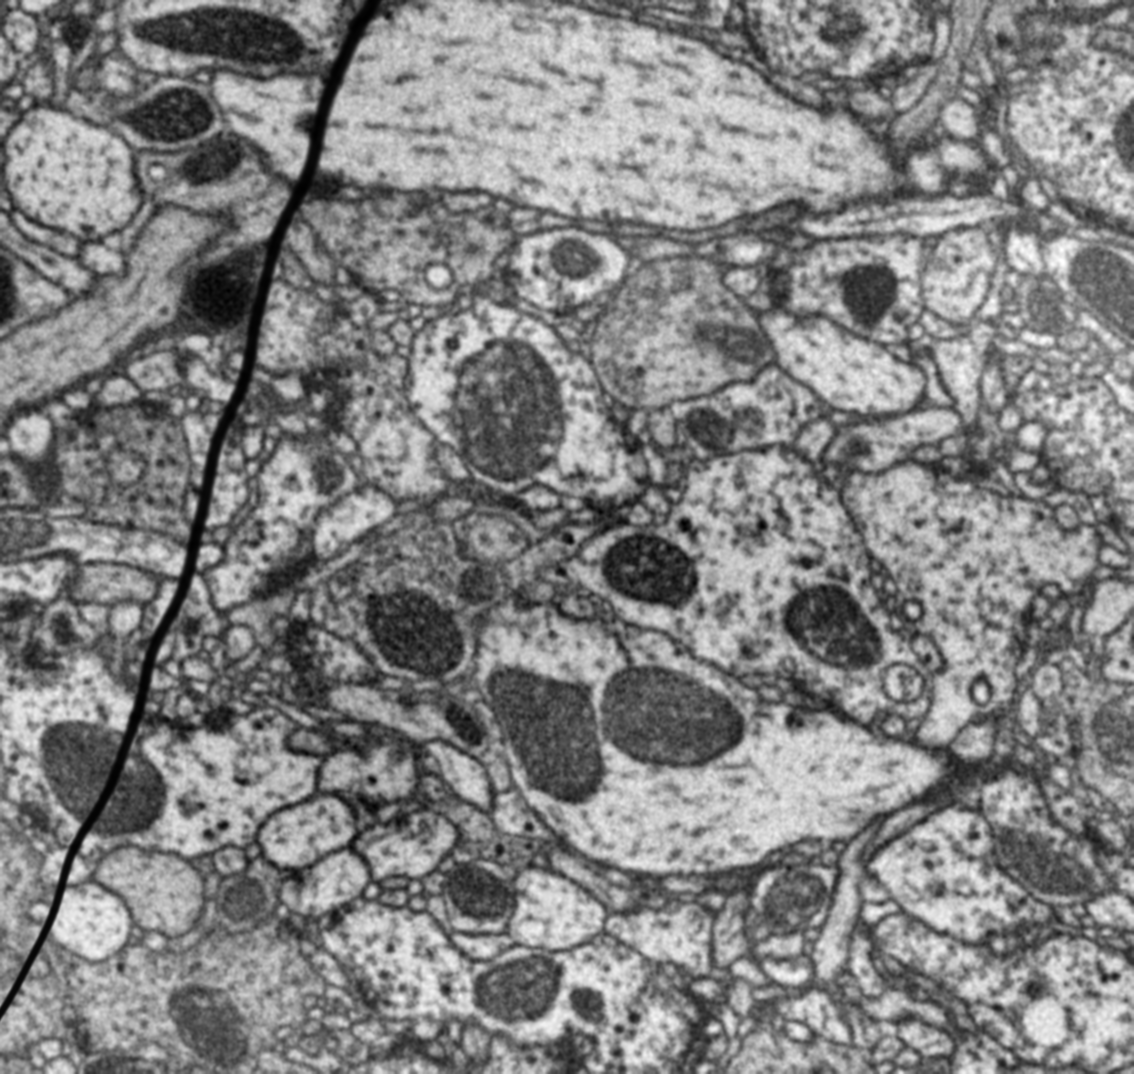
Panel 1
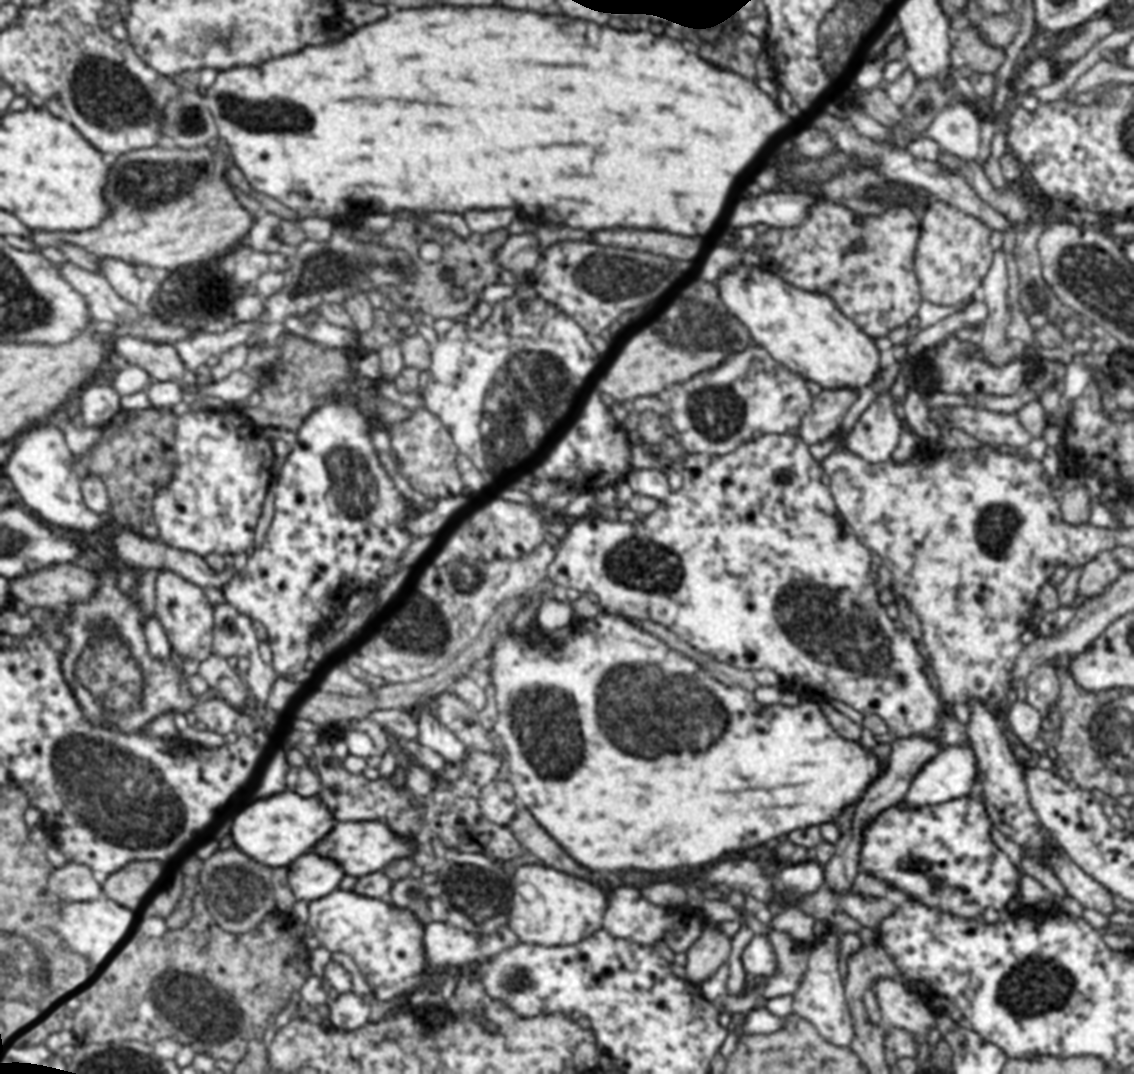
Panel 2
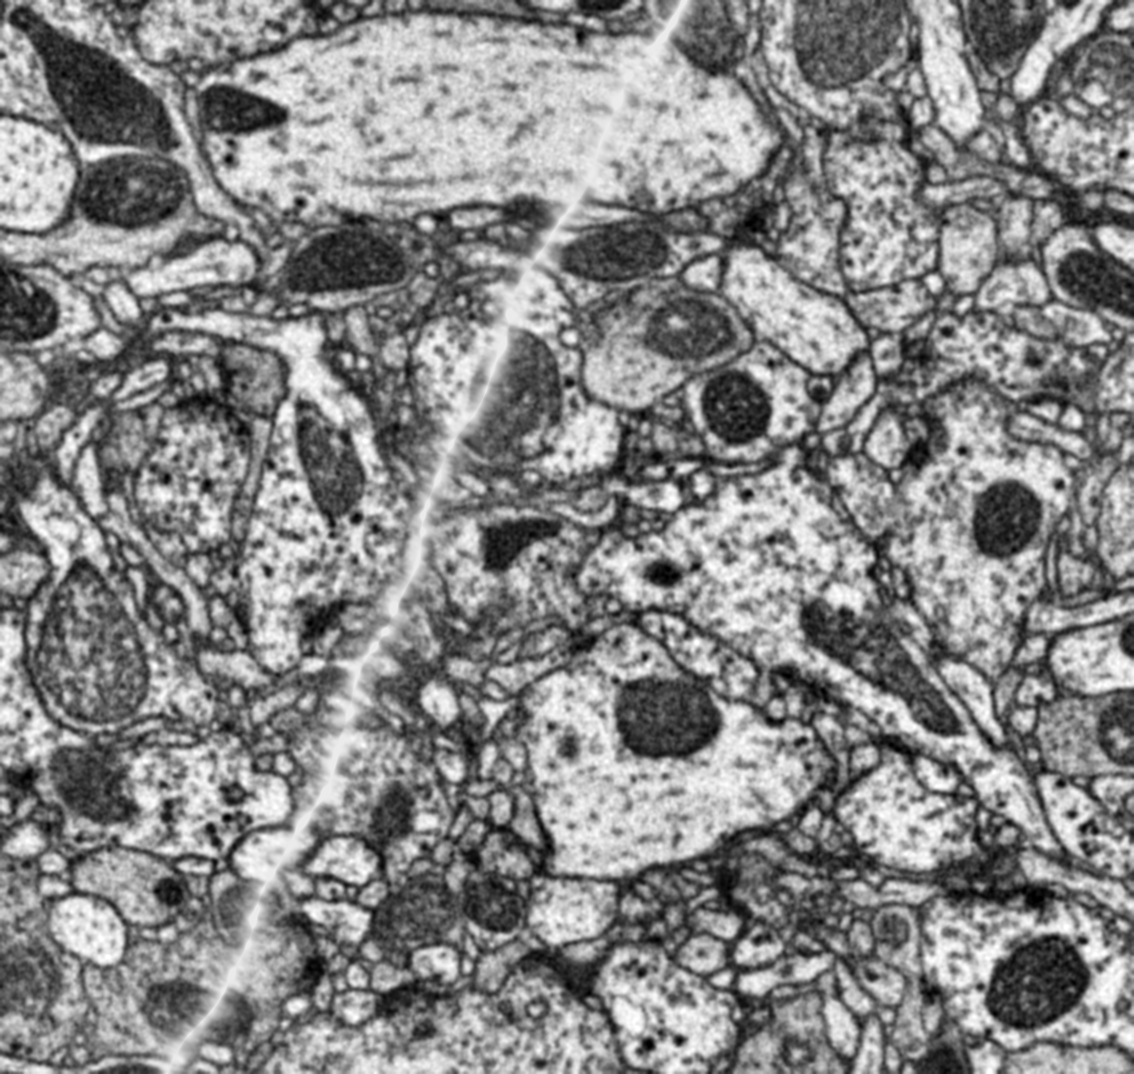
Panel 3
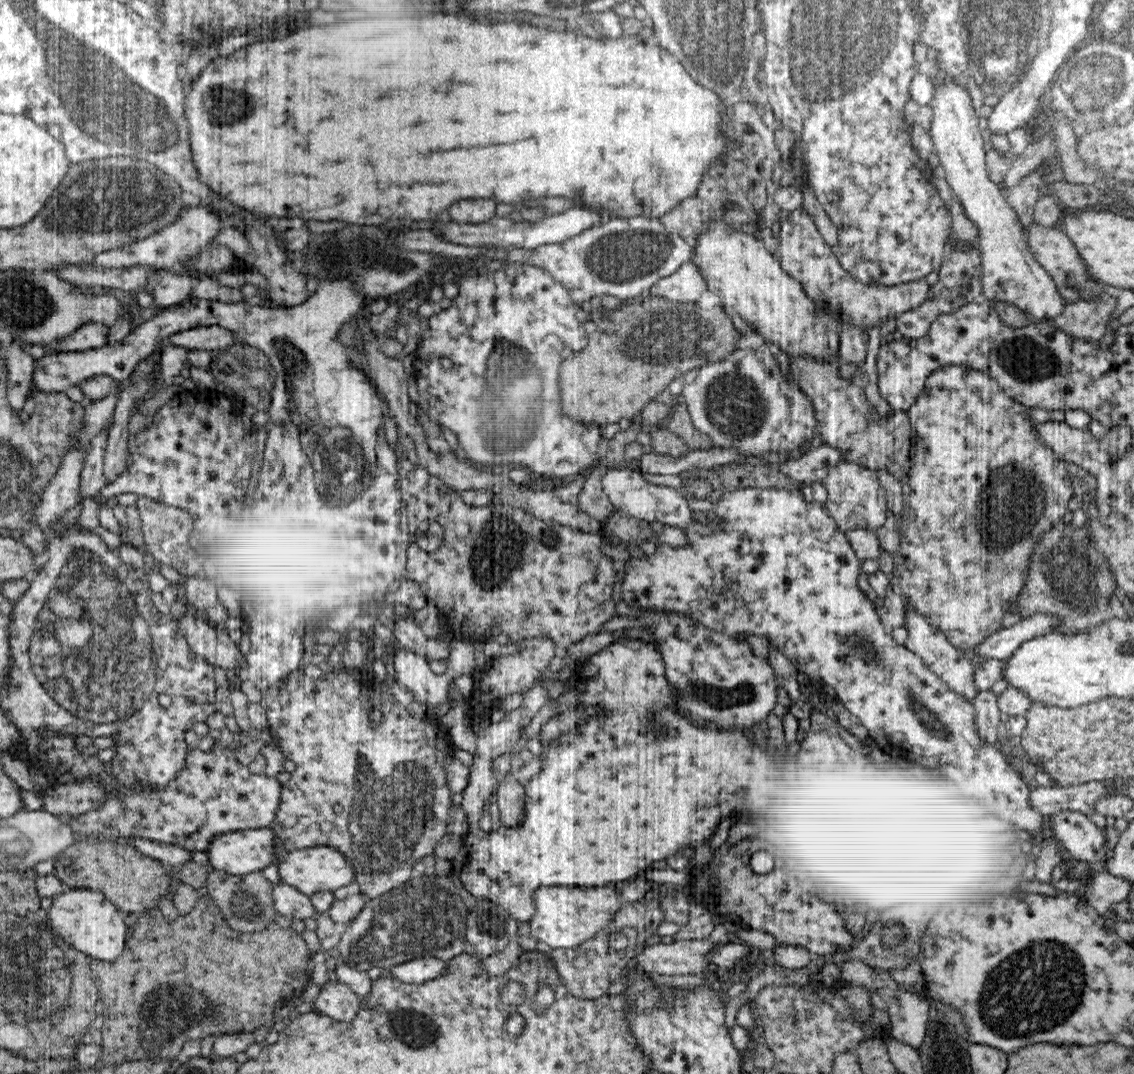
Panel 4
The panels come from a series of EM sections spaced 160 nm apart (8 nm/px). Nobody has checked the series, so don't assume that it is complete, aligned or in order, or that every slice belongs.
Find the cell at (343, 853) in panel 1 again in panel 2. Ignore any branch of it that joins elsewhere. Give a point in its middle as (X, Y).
(311, 877)

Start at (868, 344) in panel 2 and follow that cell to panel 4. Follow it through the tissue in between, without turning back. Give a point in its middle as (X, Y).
(737, 267)

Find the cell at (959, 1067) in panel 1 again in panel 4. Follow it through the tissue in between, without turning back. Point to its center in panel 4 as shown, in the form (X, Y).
(988, 1064)

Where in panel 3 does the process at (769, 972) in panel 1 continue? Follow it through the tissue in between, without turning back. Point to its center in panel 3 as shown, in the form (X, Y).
(763, 946)

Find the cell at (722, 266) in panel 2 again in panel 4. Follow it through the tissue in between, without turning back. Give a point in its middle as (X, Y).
(687, 285)

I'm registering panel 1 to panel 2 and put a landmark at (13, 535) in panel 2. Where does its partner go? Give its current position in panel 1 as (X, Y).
(13, 531)

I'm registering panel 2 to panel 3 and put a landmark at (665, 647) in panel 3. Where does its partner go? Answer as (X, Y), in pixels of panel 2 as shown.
(651, 643)

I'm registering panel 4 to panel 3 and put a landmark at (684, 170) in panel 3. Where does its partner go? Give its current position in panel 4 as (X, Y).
(682, 175)

